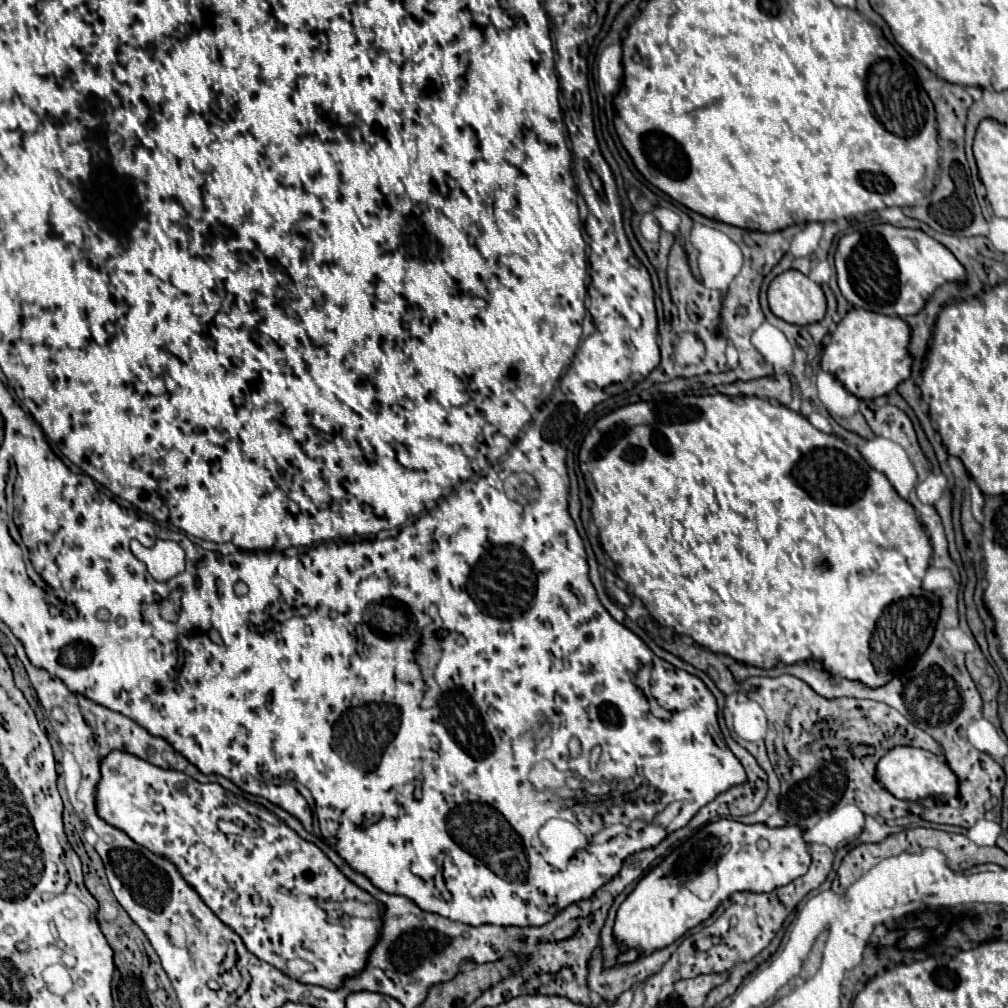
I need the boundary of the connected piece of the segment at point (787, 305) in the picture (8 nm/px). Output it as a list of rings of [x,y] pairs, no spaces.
[[[784,271],[768,287],[768,303],[776,317],[786,323],[812,325],[826,315],[826,297],[818,283],[800,271]]]

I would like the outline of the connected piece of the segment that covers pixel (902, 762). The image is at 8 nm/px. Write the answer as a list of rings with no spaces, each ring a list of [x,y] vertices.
[[[894,747],[890,749],[876,767],[876,775],[878,781],[884,785],[884,789],[888,789],[896,799],[906,799],[906,801],[918,801],[924,799],[928,795],[952,795],[958,797],[958,777],[954,775],[954,771],[940,761],[934,753],[924,751],[924,749],[916,749],[916,747]]]

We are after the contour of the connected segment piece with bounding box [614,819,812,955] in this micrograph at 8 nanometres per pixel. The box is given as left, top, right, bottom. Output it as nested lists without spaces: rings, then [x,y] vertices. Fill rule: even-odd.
[[[720,819],[706,823],[692,837],[688,837],[680,847],[676,847],[658,867],[654,867],[646,877],[642,877],[636,889],[620,905],[614,937],[626,949],[638,947],[642,955],[648,955],[656,949],[662,949],[682,937],[688,929],[706,921],[716,907],[726,901],[736,891],[750,893],[768,893],[776,887],[788,885],[808,871],[812,863],[808,843],[804,841],[804,831],[800,827],[768,827],[768,825],[744,825],[732,819]],[[758,839],[770,843],[768,851],[758,851]],[[710,863],[716,871],[718,887],[708,895],[708,899],[698,897],[692,889],[686,887],[688,865],[696,873],[700,867]]]

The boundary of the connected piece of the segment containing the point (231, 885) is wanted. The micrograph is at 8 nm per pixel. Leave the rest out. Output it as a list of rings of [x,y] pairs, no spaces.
[[[110,751],[100,761],[100,783],[96,785],[94,807],[96,807],[96,815],[100,815],[100,819],[104,819],[108,825],[124,831],[134,843],[146,847],[154,855],[162,855],[168,861],[172,861],[176,865],[178,873],[182,875],[182,879],[204,899],[204,903],[212,909],[212,913],[226,927],[230,927],[236,935],[240,935],[246,949],[252,955],[256,955],[260,961],[270,963],[272,967],[276,967],[284,975],[290,975],[292,969],[288,965],[292,961],[302,961],[302,977],[292,977],[292,979],[302,979],[302,983],[320,985],[320,987],[326,987],[330,991],[336,991],[336,987],[342,987],[344,979],[350,979],[352,975],[360,975],[360,971],[364,971],[364,959],[368,959],[368,951],[372,951],[372,943],[376,943],[376,935],[380,935],[380,919],[352,917],[342,907],[350,899],[354,899],[358,903],[376,903],[376,901],[372,901],[372,895],[368,895],[364,889],[356,887],[356,883],[352,883],[314,843],[308,843],[308,841],[300,839],[284,821],[280,821],[272,813],[268,813],[268,817],[262,817],[262,815],[256,817],[256,815],[248,813],[244,807],[240,807],[238,801],[236,801],[236,795],[222,789],[218,783],[198,783],[196,779],[192,779],[192,777],[180,773],[180,771],[160,769],[160,767],[156,767],[156,765],[144,761],[144,759],[136,759],[136,755],[128,755],[126,751]]]

